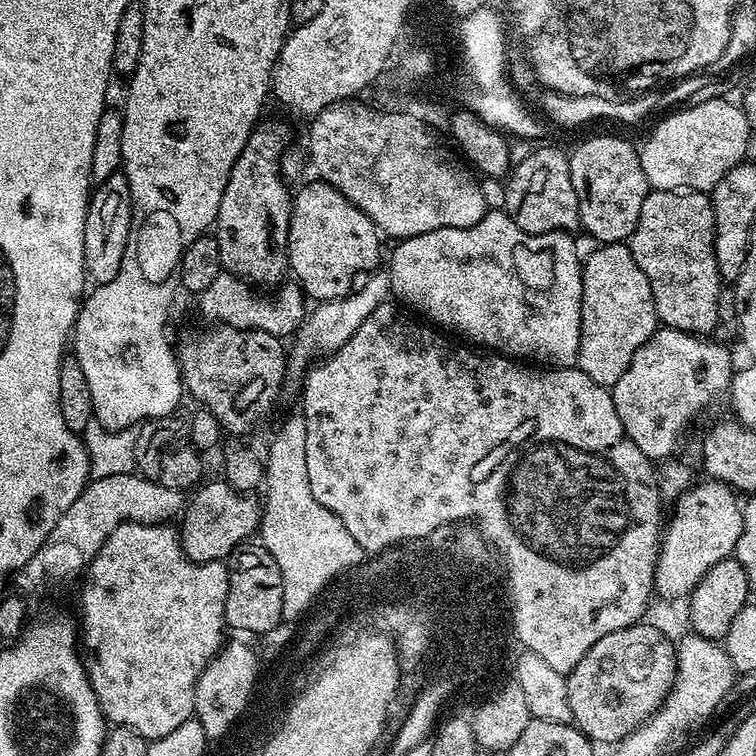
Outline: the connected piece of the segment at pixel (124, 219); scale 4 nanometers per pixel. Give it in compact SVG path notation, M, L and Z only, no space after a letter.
M119 170L97 183L88 201L88 213L84 219L84 271L93 285L118 278L118 266L122 266L122 254L126 254L131 225L132 195L127 178Z

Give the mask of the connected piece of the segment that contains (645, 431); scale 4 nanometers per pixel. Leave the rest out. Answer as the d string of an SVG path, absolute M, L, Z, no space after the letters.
M660 326L645 344L638 346L634 358L630 358L630 366L626 366L626 374L622 374L622 378L618 378L618 382L610 389L614 410L618 418L622 418L622 426L630 442L634 442L634 446L638 446L638 450L642 450L642 454L646 454L649 460L664 462L679 446L680 435L687 430L688 423L719 392L729 391L733 371L731 354L722 345L715 344L712 338L701 338L691 332Z

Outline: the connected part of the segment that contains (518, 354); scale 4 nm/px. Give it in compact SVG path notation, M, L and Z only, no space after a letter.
M488 210L481 221L469 228L443 228L442 230L430 230L426 234L412 236L408 240L401 240L395 245L392 257L388 260L386 271L390 292L397 301L405 300L408 304L420 308L419 315L427 318L433 325L441 329L453 328L456 332L461 332L468 341L476 346L483 346L488 350L495 350L509 358L523 358L528 362L535 362L540 366L551 366L554 368L570 368L576 364L578 350L580 349L580 306L582 302L582 278L580 269L582 267L581 253L576 253L576 244L571 240L567 231L563 232L543 232L534 234L523 232L513 220L508 217L508 213L503 210Z

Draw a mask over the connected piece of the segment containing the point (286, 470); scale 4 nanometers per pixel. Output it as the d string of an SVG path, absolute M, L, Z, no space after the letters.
M303 415L292 416L280 428L276 441L263 457L264 478L262 483L262 515L258 529L264 549L272 555L282 570L282 610L284 620L290 622L295 616L303 617L316 603L321 592L337 579L339 572L347 573L365 559L366 553L350 535L350 530L314 494L310 494L310 478L306 478L306 422Z

